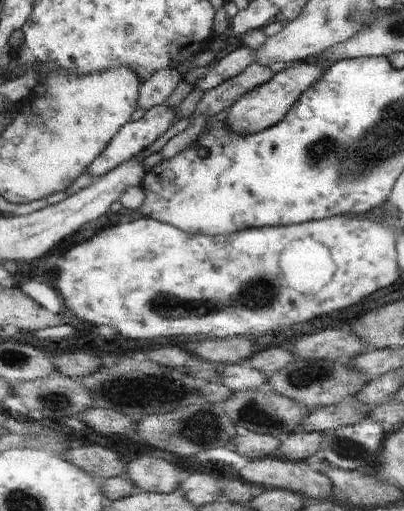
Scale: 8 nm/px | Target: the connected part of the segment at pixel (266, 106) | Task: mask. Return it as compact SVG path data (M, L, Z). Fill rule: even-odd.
M296 63L292 67L287 67L281 72L273 74L273 77L254 90L244 93L231 107L227 108L227 117L223 123L229 131L246 133L260 132L261 130L272 128L285 116L293 107L297 100L316 83L324 74L326 64Z

